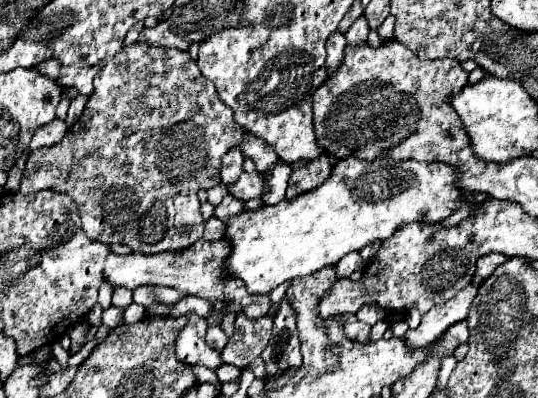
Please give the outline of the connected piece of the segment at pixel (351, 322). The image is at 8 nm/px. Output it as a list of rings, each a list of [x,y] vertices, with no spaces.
[[[341,314],[339,320],[343,322],[345,326],[345,334],[355,340],[355,342],[361,342],[361,344],[369,344],[369,334],[371,334],[371,326],[369,324],[363,324],[355,318],[355,314]]]

